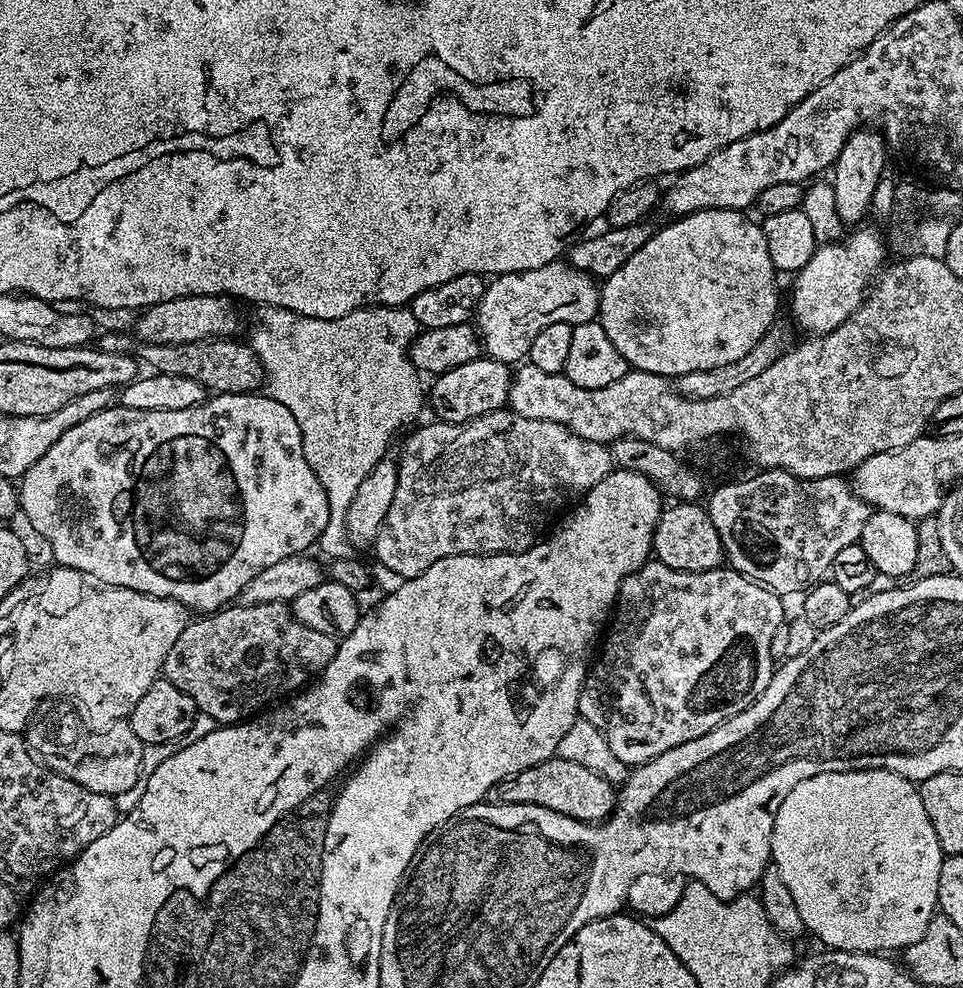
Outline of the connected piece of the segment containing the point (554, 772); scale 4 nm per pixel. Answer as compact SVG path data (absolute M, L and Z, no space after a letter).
M553 758L538 766L530 766L504 783L496 785L494 796L502 804L546 806L546 810L554 810L575 820L603 822L616 807L617 793L610 781L594 770L588 770L576 762Z

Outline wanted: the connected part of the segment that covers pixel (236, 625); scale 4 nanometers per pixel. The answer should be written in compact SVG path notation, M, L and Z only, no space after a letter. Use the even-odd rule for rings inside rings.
M285 601L257 604L236 602L215 614L204 614L189 622L182 634L178 634L178 642L170 646L162 676L178 686L182 694L190 694L197 709L210 714L217 725L239 724L283 701L289 694L299 693L309 681L319 677L334 658L337 643L337 637L322 634L322 630L314 630L298 622Z

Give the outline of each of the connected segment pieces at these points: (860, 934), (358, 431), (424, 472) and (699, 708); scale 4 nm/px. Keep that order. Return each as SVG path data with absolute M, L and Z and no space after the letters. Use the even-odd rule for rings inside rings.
M863 768L857 772L823 772L814 778L806 778L786 794L782 806L778 806L778 814L772 827L772 859L771 863L782 874L782 882L790 889L794 898L794 906L798 906L798 914L802 914L802 922L809 933L813 932L824 943L823 947L838 952L871 952L873 954L891 953L891 948L903 950L926 934L932 917L938 912L938 874L942 874L942 862L946 853L940 849L938 834L934 834L934 826L930 826L930 818L926 818L926 806L922 806L920 789L905 776L894 774L885 768Z
M377 304L370 308L359 308L350 314L346 314L342 318L310 318L309 316L300 316L296 312L291 312L285 308L261 307L260 312L256 316L256 329L252 332L250 343L254 354L262 362L264 374L266 377L267 395L273 396L278 402L282 402L282 406L286 406L286 410L290 410L290 414L294 414L294 422L298 422L298 430L302 430L302 450L306 454L306 462L310 462L310 470L314 470L314 474L318 478L318 482L322 482L322 490L326 490L326 498L330 506L330 520L326 522L326 530L322 530L318 541L318 548L328 555L328 558L337 560L338 558L346 558L352 556L354 545L348 538L346 530L346 514L350 510L350 502L354 499L354 494L358 491L358 486L366 479L366 474L370 474L370 470L374 470L374 466L378 466L378 462L384 456L389 455L392 439L396 436L396 431L403 424L408 424L420 412L420 407L425 407L426 392L420 389L421 373L410 362L408 351L414 342L416 335L421 332L420 323L414 318L411 307L401 306L391 308L390 306L382 306Z
M501 410L468 420L465 424L431 423L425 428L418 429L417 432L410 433L404 449L398 452L398 490L394 490L394 502L390 502L390 510L386 510L386 518L382 522L380 533L376 535L374 545L376 556L394 575L400 576L396 578L422 574L422 570L434 566L434 562L438 562L438 558L447 556L461 556L462 554L492 556L495 552L524 552L545 535L549 525L569 505L583 498L591 488L598 486L598 482L602 482L602 478L606 478L614 471L614 461L608 444L599 444L593 440L582 438L558 422L546 422L538 418L522 418L511 410Z
M659 562L643 564L637 572L632 572L625 578L619 594L616 595L614 615L607 629L608 637L604 640L604 653L601 654L600 661L598 656L595 663L591 665L590 675L584 681L584 689L580 692L579 715L601 731L615 757L629 766L645 764L658 758L658 754L666 754L666 750L674 750L674 746L682 746L694 738L702 738L702 734L714 730L734 714L746 710L759 698L762 690L766 690L774 671L770 642L774 642L774 634L786 624L784 604L785 601L777 592L772 592L749 576L742 575L741 572L735 572L731 566L721 566L705 572L683 572Z

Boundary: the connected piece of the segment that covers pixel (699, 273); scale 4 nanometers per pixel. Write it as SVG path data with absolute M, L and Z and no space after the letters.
M704 208L700 212L691 212L688 216L681 216L668 223L672 224L666 225L665 228L657 227L646 242L646 246L642 246L642 250L638 250L638 254L633 254L628 261L622 262L622 266L618 266L618 270L614 270L614 274L610 274L600 284L598 323L602 330L606 330L610 342L618 346L618 354L622 354L622 358L626 358L626 362L637 372L675 378L682 374L690 374L694 370L714 370L714 366L727 366L729 362L738 362L738 358L750 354L750 350L758 346L762 334L766 334L766 330L770 330L778 320L776 316L776 307L780 304L780 296L776 293L778 273L770 262L770 250L766 250L763 227L757 221L755 224L748 214L734 208Z

